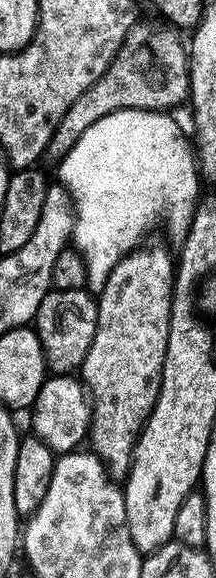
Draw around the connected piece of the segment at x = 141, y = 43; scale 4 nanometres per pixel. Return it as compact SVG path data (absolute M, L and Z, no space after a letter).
M140 24L132 25L125 36L123 47L115 53L105 72L94 84L61 116L61 124L53 132L47 145L46 157L61 160L89 132L97 120L109 116L121 109L162 110L174 111L174 106L179 106L189 98L189 58L179 46L163 46L159 50L159 58L147 45L151 42L151 34Z

